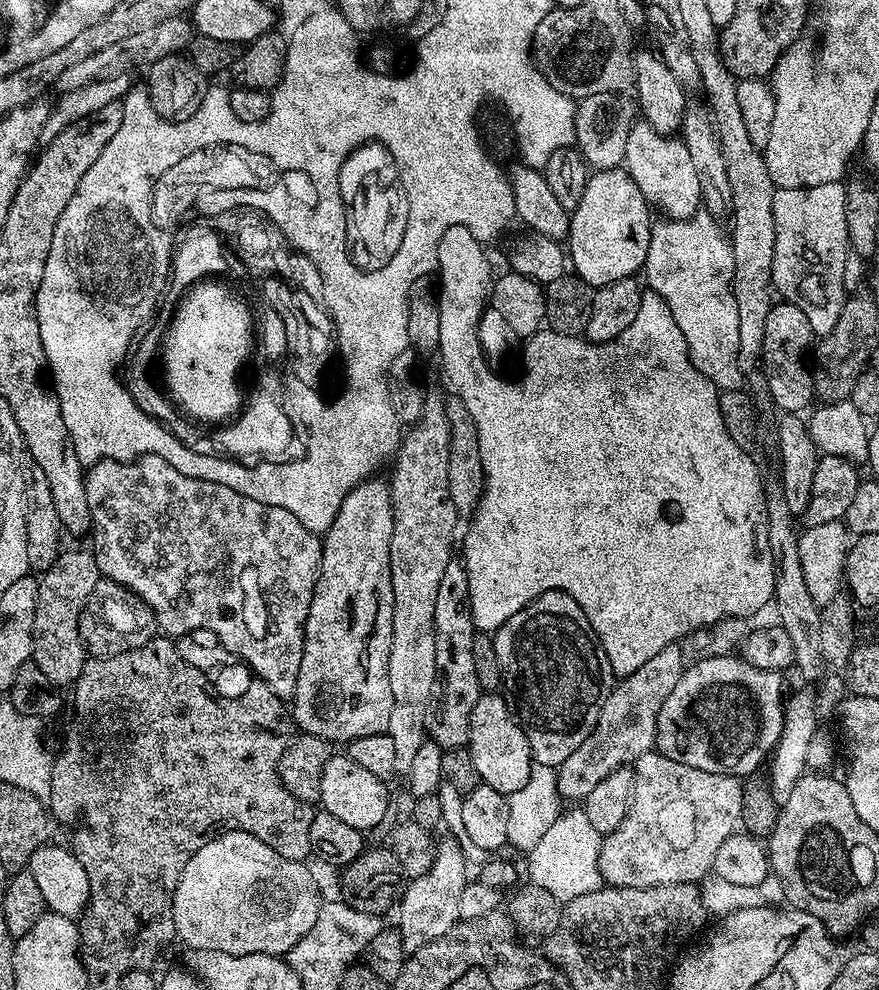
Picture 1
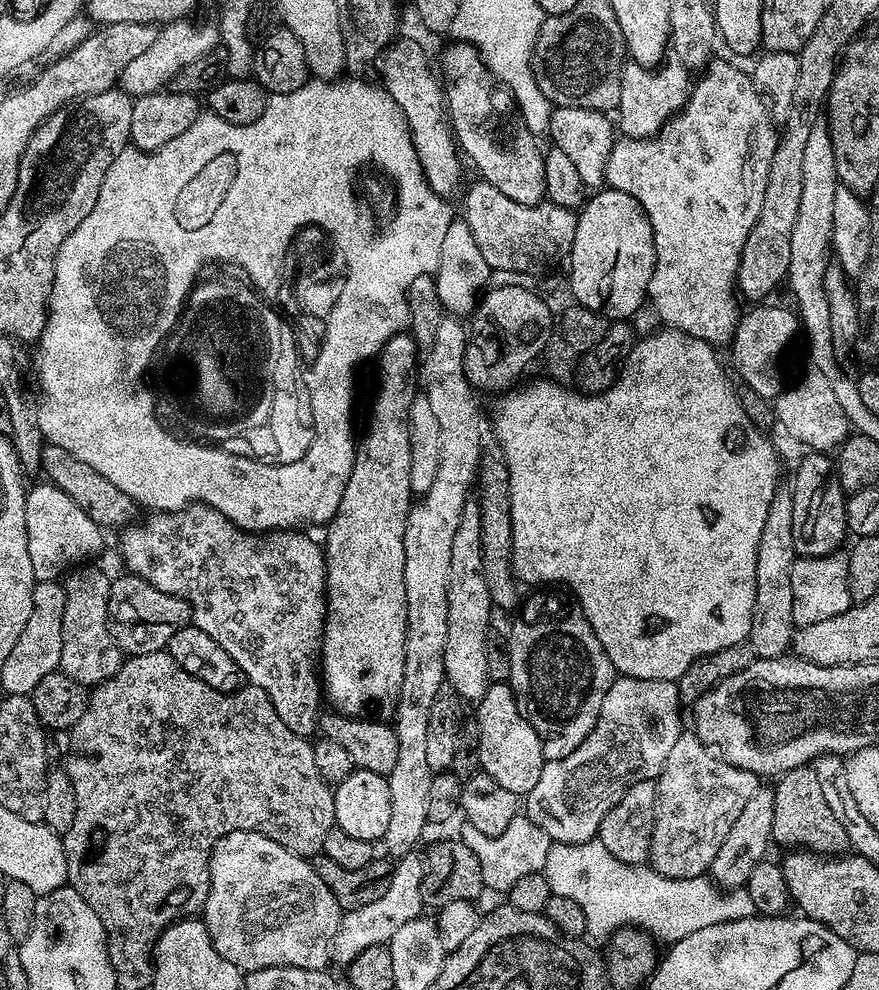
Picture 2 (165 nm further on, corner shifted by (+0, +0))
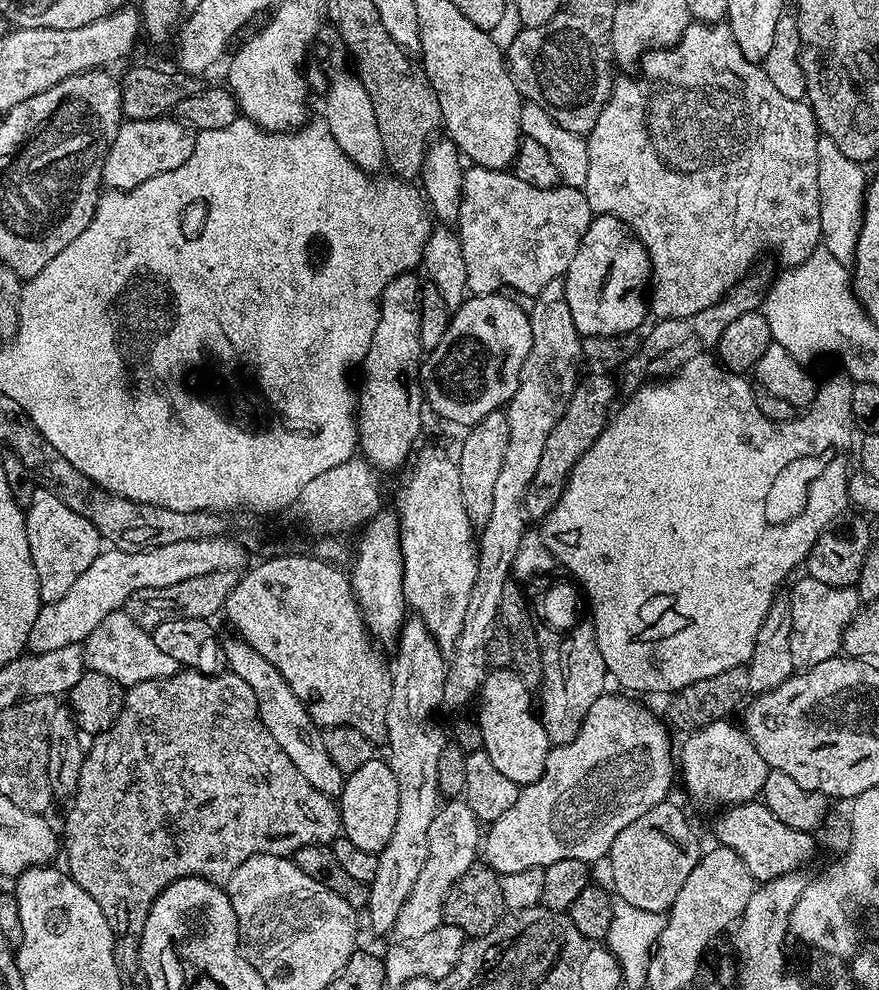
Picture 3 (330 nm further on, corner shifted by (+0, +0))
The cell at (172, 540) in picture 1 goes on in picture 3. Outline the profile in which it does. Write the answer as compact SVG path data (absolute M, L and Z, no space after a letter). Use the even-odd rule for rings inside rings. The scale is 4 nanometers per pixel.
M225 635L222 643L230 671L242 678L242 682L246 682L250 690L254 690L264 727L270 730L270 738L274 738L274 742L282 746L282 754L286 754L286 758L294 762L298 774L302 774L302 778L306 778L306 782L310 782L314 790L333 798L339 797L344 788L345 773L340 772L334 762L330 762L330 754L326 754L326 746L322 746L321 729L313 723L302 702L298 702L294 690L286 686L286 678L282 678L282 674L278 674L278 670L274 670L274 666L270 666L270 662L266 662L266 658L258 654L258 650L254 650L239 636Z

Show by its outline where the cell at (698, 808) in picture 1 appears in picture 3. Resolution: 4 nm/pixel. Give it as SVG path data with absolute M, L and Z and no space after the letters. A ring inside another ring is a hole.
M725 718L710 722L710 726L685 735L684 745L678 748L678 776L684 779L684 788L700 804L731 806L755 801L766 786L767 762L758 754L754 742L739 723L731 724Z

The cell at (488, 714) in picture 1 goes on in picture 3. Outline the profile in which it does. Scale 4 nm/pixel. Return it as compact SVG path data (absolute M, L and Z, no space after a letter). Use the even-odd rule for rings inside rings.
M493 668L484 678L484 685L478 693L480 712L478 719L482 730L482 749L490 754L504 777L521 786L538 782L542 770L546 770L546 758L550 751L550 741L542 726L539 715L534 711L534 696L522 682L520 675L512 668Z

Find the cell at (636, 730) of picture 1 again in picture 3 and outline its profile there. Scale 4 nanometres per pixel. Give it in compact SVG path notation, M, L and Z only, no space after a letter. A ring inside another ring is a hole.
M605 694L598 697L594 706L590 706L574 742L555 745L546 758L546 770L542 770L542 778L538 778L538 782L533 784L523 785L518 794L518 802L514 802L514 806L510 806L510 810L506 810L506 814L502 814L502 818L491 821L489 828L492 829L489 832L487 829L482 840L482 856L488 867L493 868L500 876L518 874L519 871L528 871L531 868L545 869L554 862L562 862L562 858L578 858L585 862L603 861L608 855L614 838L618 838L618 833L621 830L626 830L626 826L630 826L630 822L634 822L634 818L642 818L642 814L646 814L646 810L650 810L650 806L661 804L664 800L669 799L670 793L668 791L672 788L672 776L674 780L674 744L672 748L672 740L668 737L669 729L661 717L660 721L650 709L643 708L636 701L639 699L624 696Z

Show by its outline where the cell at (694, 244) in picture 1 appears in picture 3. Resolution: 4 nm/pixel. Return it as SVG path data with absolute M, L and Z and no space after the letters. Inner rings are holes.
M703 22L689 23L688 28L682 34L676 44L666 48L654 48L651 52L644 53L640 58L636 77L628 76L632 74L617 75L612 81L612 93L608 95L606 106L602 110L602 114L598 114L598 122L594 122L594 130L587 133L588 153L590 154L590 166L586 173L586 186L582 189L584 197L590 202L590 210L600 218L614 217L628 225L632 229L634 235L643 242L646 259L650 265L650 312L656 320L669 320L670 318L686 318L686 314L698 314L702 310L706 310L706 306L710 306L714 302L718 302L721 296L732 289L736 283L749 271L748 268L767 248L773 248L774 251L780 252L781 265L791 266L801 264L810 256L814 249L821 247L820 220L819 220L819 190L818 190L818 142L821 133L816 126L816 119L812 113L812 107L804 100L795 100L794 98L786 98L786 94L775 88L774 82L770 82L770 78L764 73L763 67L755 60L748 60L742 50L738 50L738 42L734 42L734 34L730 34L727 23L717 22L715 24L705 24Z

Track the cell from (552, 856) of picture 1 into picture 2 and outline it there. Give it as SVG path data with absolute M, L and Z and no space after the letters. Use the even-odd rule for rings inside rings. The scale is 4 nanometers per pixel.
M588 840L582 844L555 843L548 852L543 874L553 896L573 899L586 914L585 933L601 942L607 941L612 933L629 926L647 930L652 939L664 946L677 944L686 934L702 930L706 926L718 926L718 922L730 922L738 918L757 915L754 898L743 887L721 891L707 875L694 878L666 878L647 865L626 864L610 854L600 840Z

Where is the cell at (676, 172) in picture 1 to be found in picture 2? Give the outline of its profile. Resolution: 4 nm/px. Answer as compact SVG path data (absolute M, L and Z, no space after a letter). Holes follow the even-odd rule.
M675 58L665 59L655 70L643 68L641 64L633 62L625 63L620 70L620 101L616 109L614 109L615 115L620 115L620 124L618 120L619 131L621 128L624 131L621 133L633 140L644 140L647 136L654 135L688 101L690 91L690 79L688 80L688 76L690 76L689 69L683 68Z

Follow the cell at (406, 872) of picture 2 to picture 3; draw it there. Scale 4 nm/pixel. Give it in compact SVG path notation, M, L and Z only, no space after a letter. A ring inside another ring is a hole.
M460 798L441 803L436 809L434 822L430 822L426 866L422 866L422 874L418 874L418 882L414 882L414 890L410 890L402 910L398 910L396 925L390 933L393 941L418 938L418 934L427 934L444 923L446 894L450 894L454 882L458 882L458 878L477 863L481 848L482 824L476 819L474 810L470 810L470 806Z

